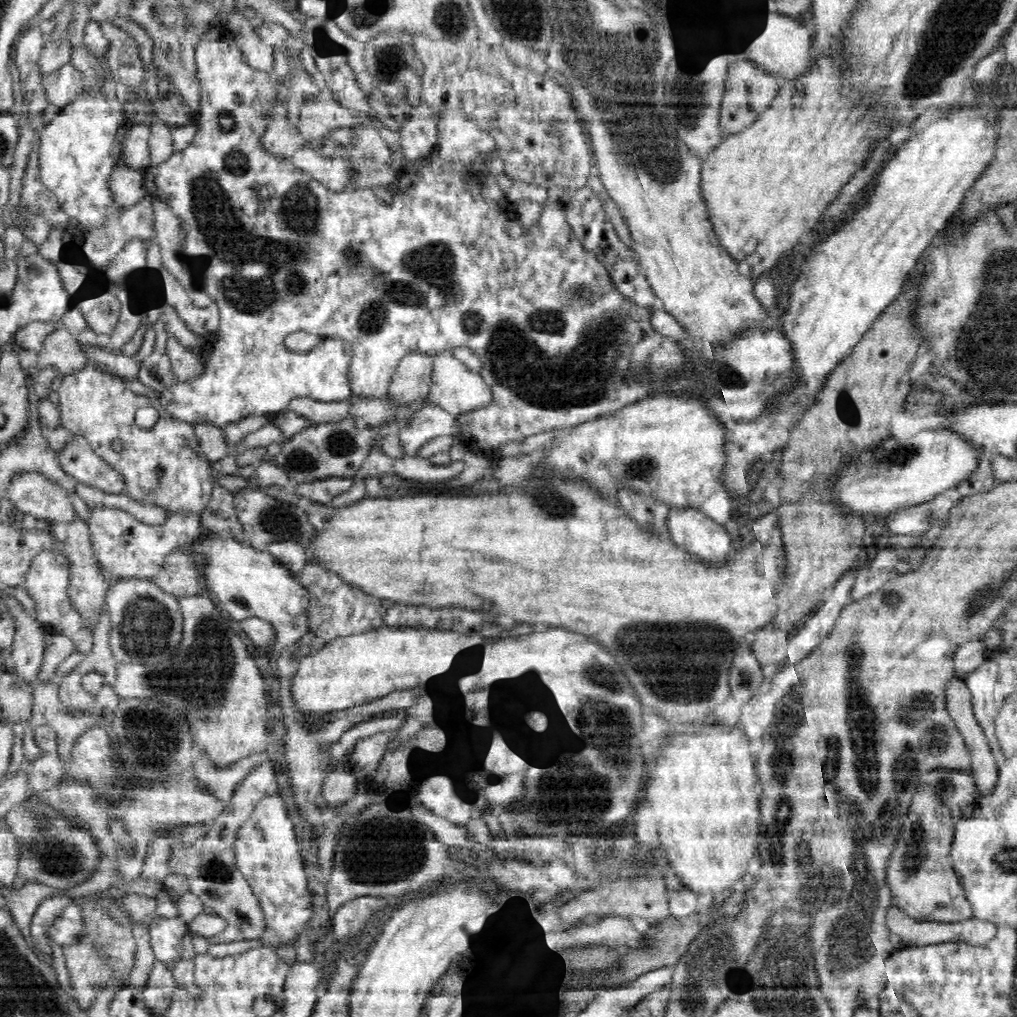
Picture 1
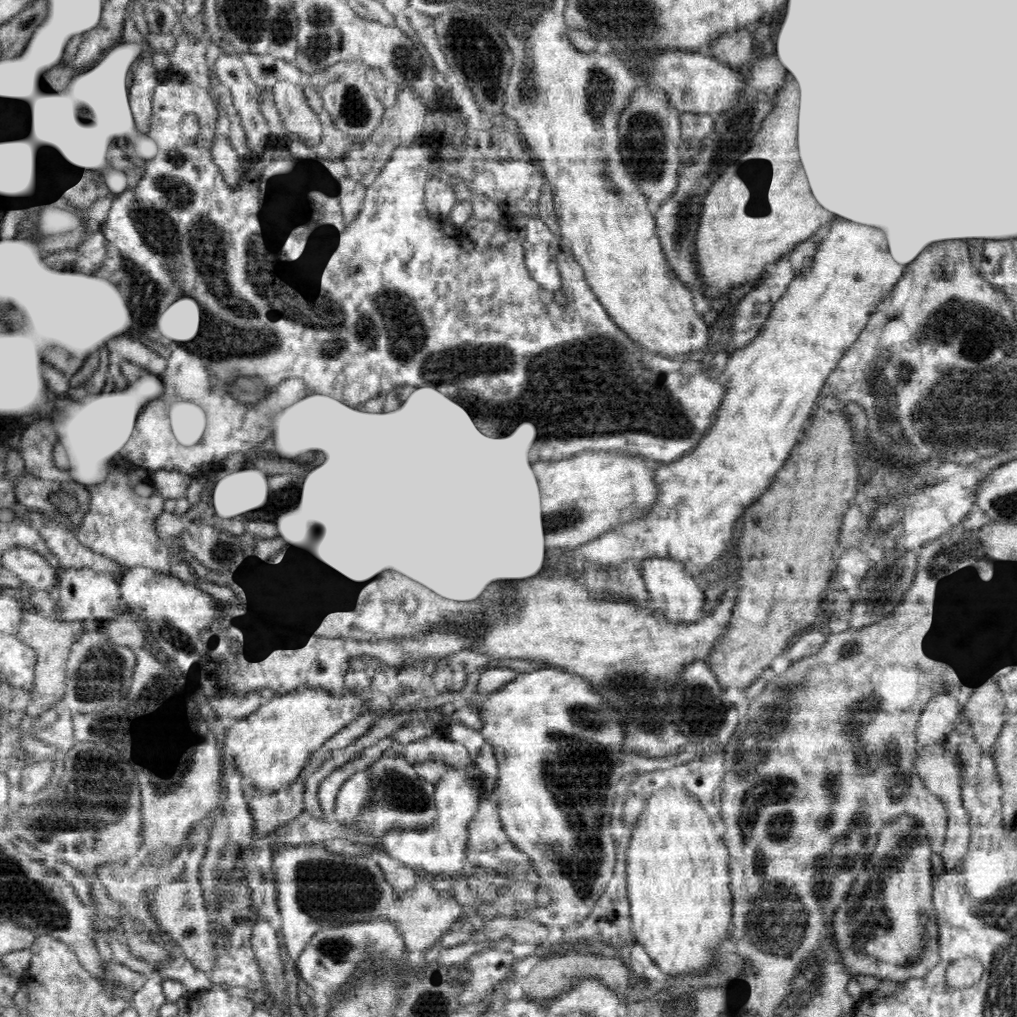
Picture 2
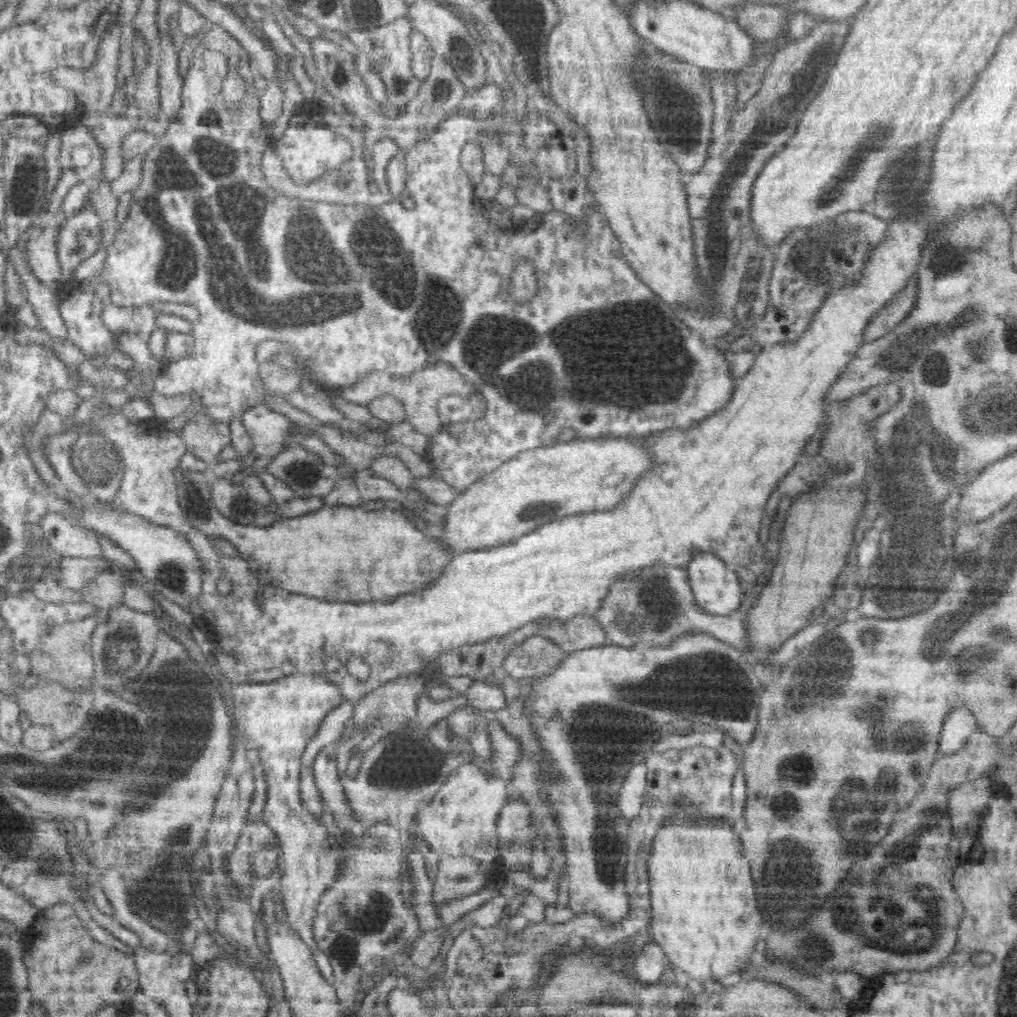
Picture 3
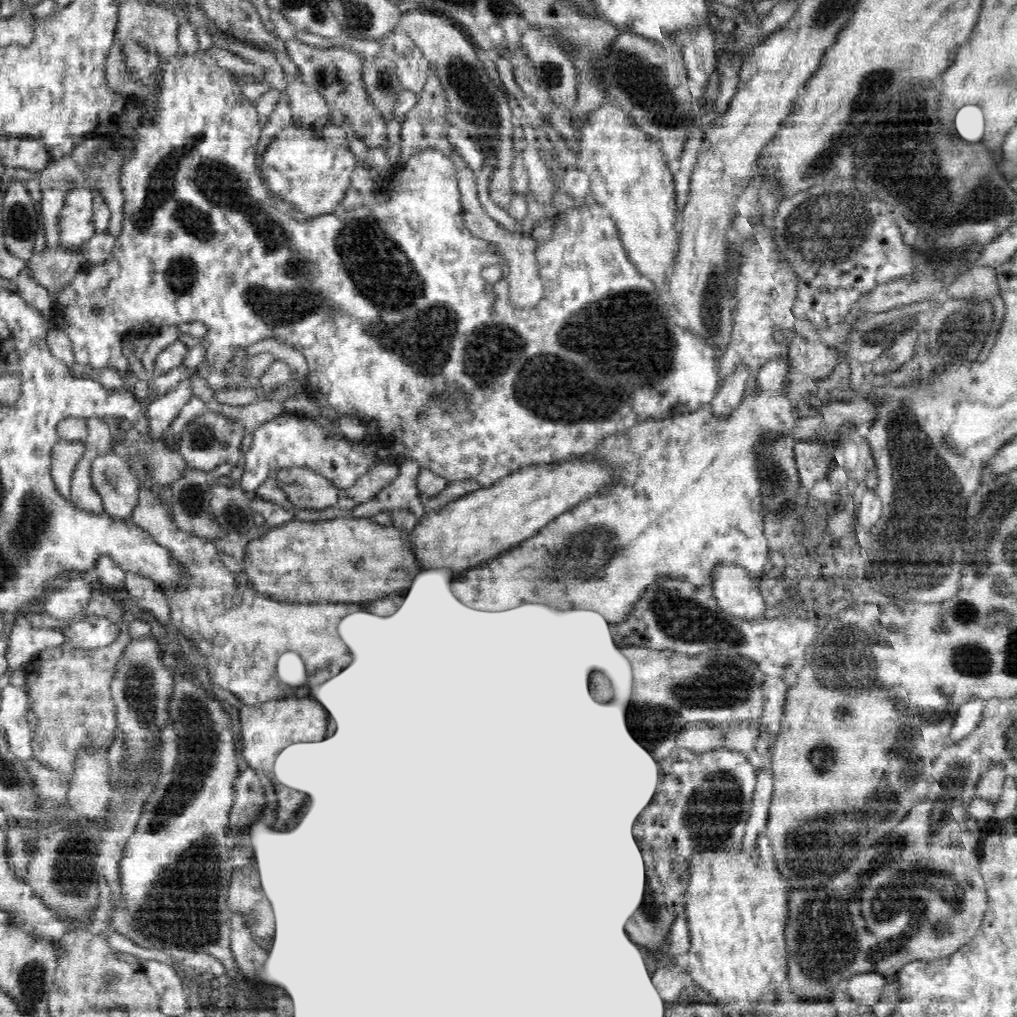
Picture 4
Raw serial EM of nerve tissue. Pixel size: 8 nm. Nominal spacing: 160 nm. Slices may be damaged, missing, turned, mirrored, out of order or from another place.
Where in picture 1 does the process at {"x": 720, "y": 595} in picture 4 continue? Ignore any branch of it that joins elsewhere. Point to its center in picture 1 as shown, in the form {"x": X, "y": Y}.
{"x": 690, "y": 528}

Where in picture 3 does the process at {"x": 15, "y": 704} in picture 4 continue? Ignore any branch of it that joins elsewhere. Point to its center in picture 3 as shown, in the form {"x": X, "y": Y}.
{"x": 8, "y": 712}

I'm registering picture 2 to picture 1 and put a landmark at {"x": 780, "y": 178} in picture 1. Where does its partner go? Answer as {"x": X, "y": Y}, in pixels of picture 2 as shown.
{"x": 739, "y": 237}

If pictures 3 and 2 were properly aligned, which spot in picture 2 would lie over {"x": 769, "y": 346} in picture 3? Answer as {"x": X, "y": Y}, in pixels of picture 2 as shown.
{"x": 737, "y": 361}

